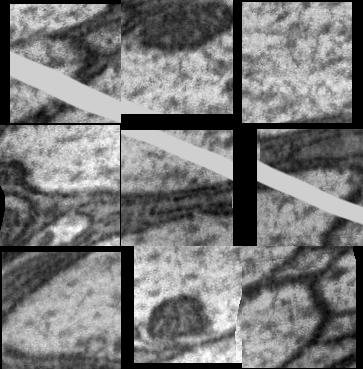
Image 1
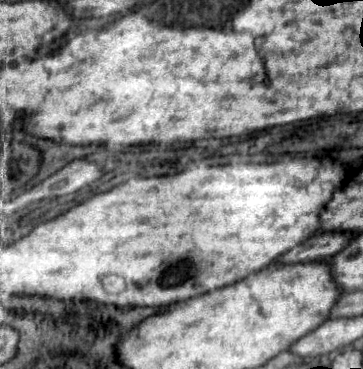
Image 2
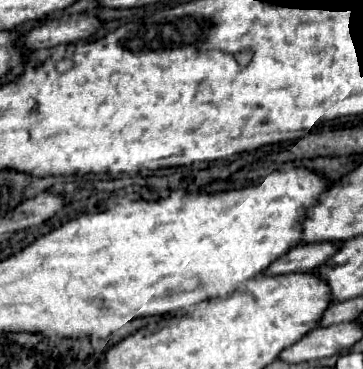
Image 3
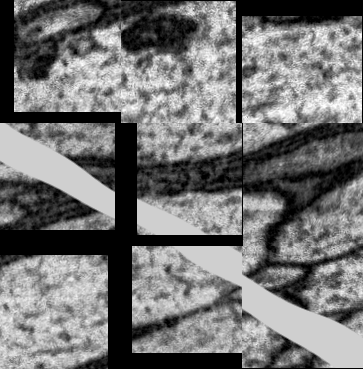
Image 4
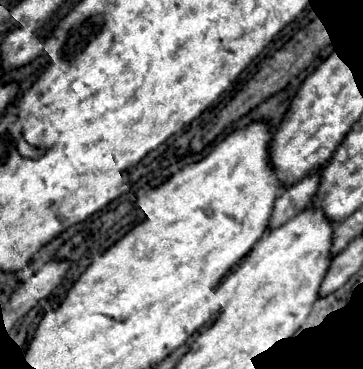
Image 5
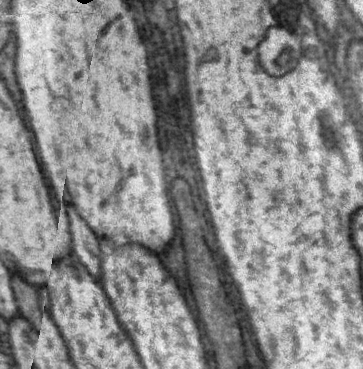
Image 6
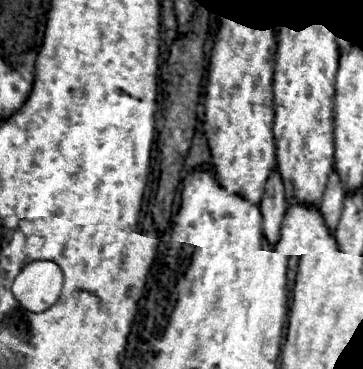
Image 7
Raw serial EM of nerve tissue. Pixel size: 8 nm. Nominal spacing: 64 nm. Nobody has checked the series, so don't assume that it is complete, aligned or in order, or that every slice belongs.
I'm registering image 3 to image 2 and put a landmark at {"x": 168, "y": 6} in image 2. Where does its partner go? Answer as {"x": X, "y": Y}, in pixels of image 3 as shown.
{"x": 148, "y": 28}

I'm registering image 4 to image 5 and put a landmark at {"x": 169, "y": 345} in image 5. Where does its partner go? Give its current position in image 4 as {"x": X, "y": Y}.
{"x": 45, "y": 368}

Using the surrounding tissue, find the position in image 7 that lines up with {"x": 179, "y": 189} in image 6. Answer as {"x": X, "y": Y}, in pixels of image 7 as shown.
{"x": 163, "y": 198}

